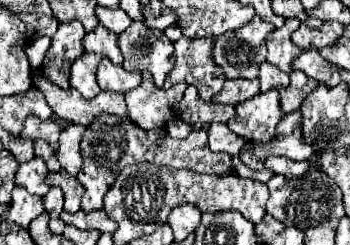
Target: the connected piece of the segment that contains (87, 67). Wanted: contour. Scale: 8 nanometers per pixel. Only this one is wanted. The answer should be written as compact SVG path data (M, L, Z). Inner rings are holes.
M84 53L72 63L72 77L70 87L78 89L86 99L92 99L100 93L100 87L96 83L96 69L100 63L98 53Z

